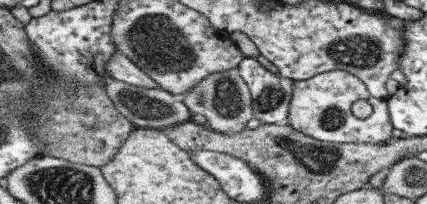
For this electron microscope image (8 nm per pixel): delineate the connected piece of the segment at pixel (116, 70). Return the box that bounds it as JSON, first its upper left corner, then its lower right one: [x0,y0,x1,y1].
[106,50,161,88]

